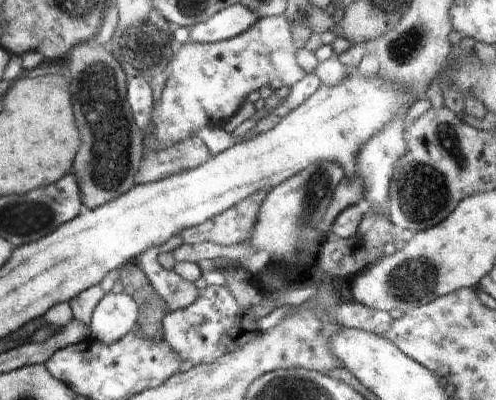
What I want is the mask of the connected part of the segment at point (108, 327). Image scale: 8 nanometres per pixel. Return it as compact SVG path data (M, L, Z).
M122 290L105 293L93 311L89 337L105 346L115 344L136 327L138 314L137 303Z

